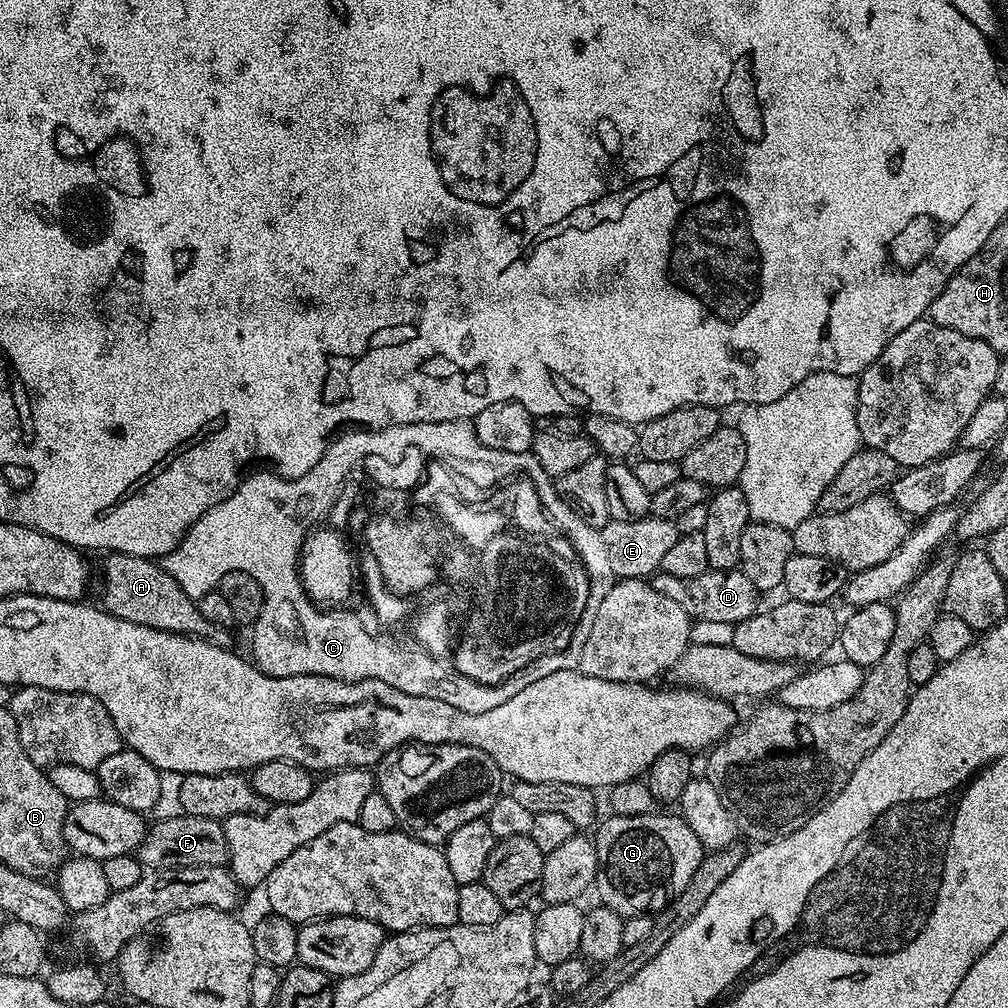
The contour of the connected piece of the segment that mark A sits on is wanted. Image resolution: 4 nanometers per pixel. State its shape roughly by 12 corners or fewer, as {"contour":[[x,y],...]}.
{"contour":[[103,557],[99,607],[231,645],[155,559]]}

